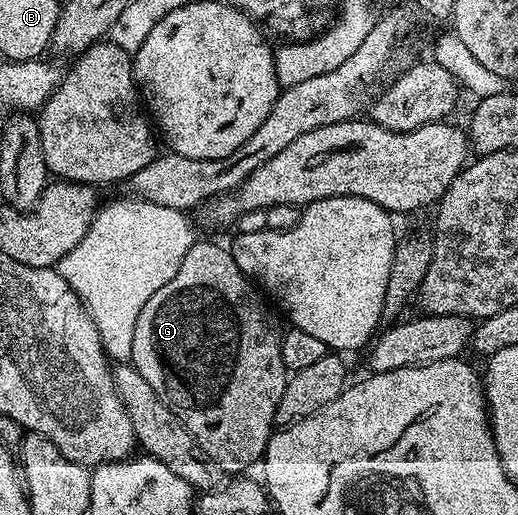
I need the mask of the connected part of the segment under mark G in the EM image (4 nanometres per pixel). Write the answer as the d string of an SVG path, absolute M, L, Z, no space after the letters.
M196 241L186 253L186 257L182 257L182 265L178 265L178 273L174 273L174 277L170 277L170 281L166 281L166 285L162 285L162 289L158 289L158 293L154 293L150 301L146 301L142 313L138 313L138 325L134 325L134 349L130 360L132 366L138 369L138 373L142 373L142 377L146 377L150 389L158 393L158 397L175 413L178 421L186 425L190 437L194 437L204 456L212 460L224 473L244 473L247 472L244 471L247 467L252 467L255 463L257 466L263 460L264 451L268 448L268 440L274 434L278 401L282 401L282 393L288 384L289 372L285 371L282 361L281 332L276 331L276 323L272 320L263 298L265 299L265 296L257 290L252 280L242 273L242 269L238 269L227 246L219 247L216 243Z

